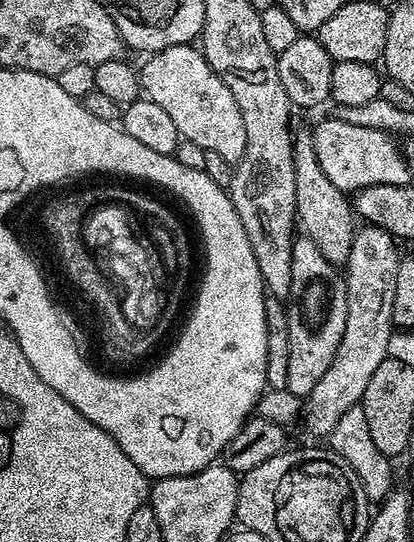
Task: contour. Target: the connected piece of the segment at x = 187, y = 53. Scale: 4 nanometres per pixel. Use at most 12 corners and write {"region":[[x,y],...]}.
{"region":[[195,45],[156,51],[142,94],[233,165],[245,121]]}

